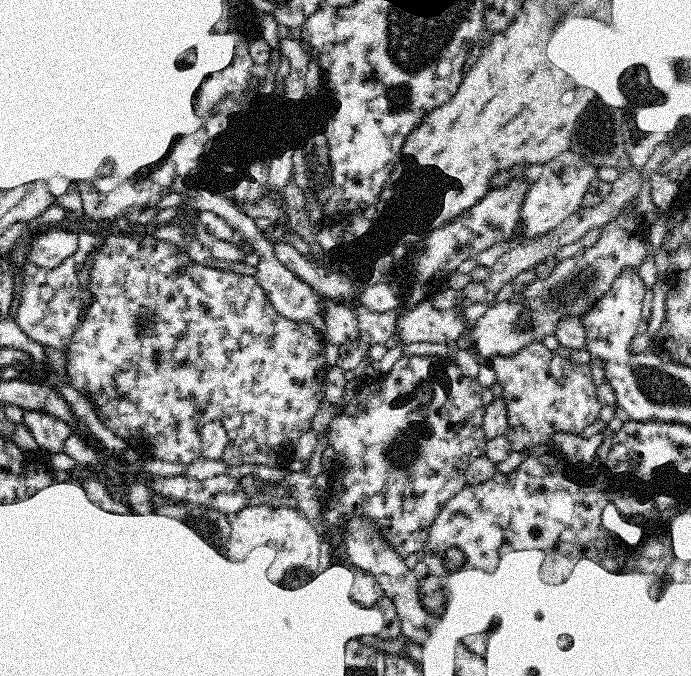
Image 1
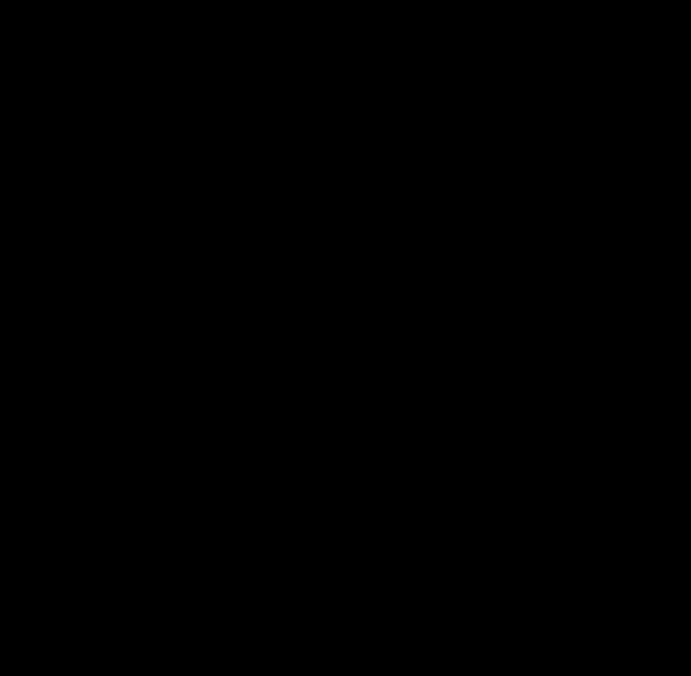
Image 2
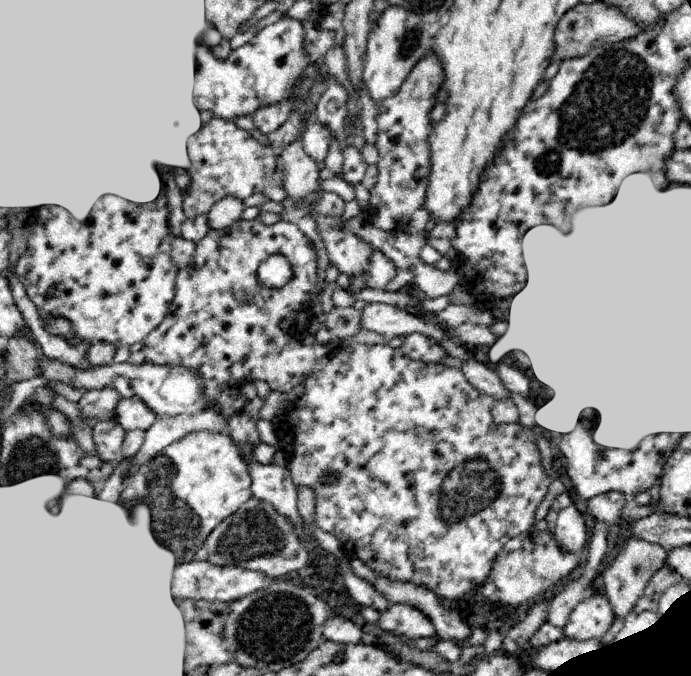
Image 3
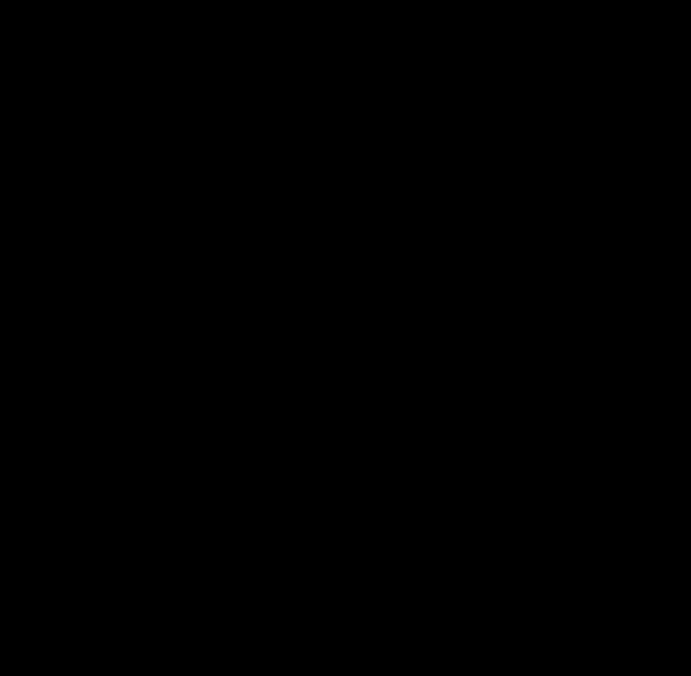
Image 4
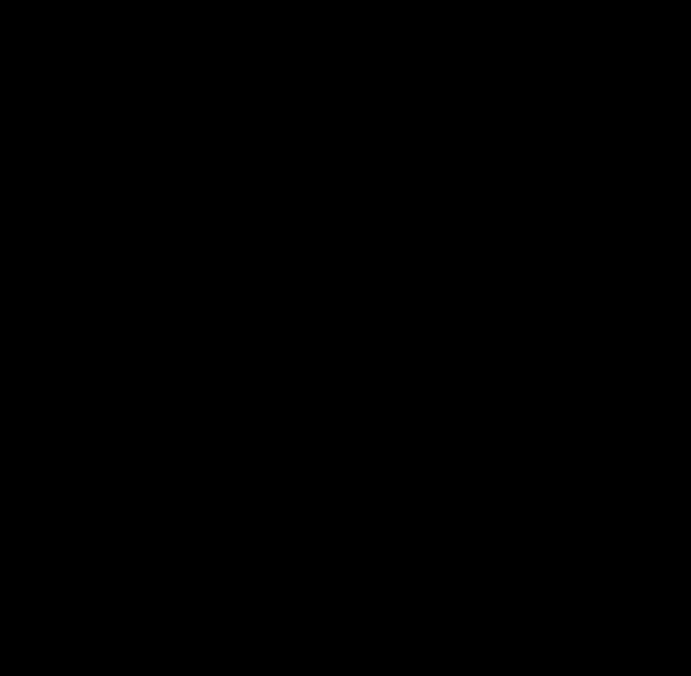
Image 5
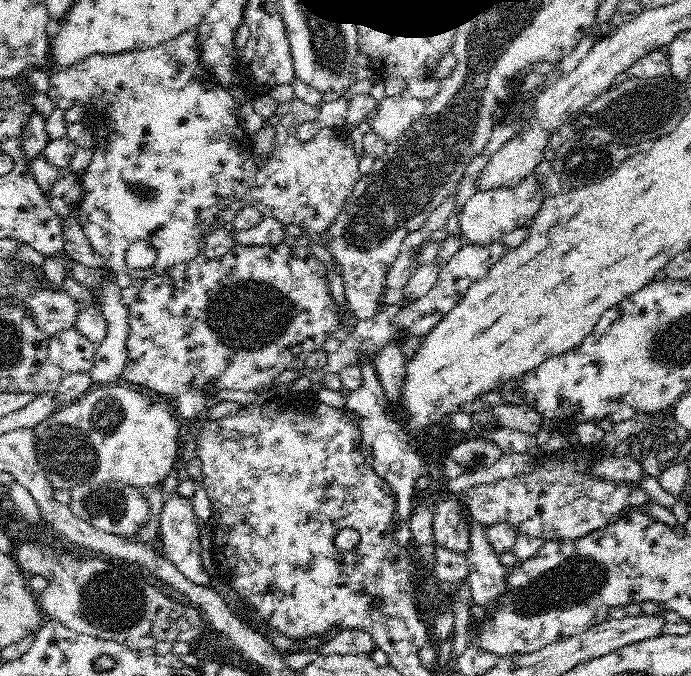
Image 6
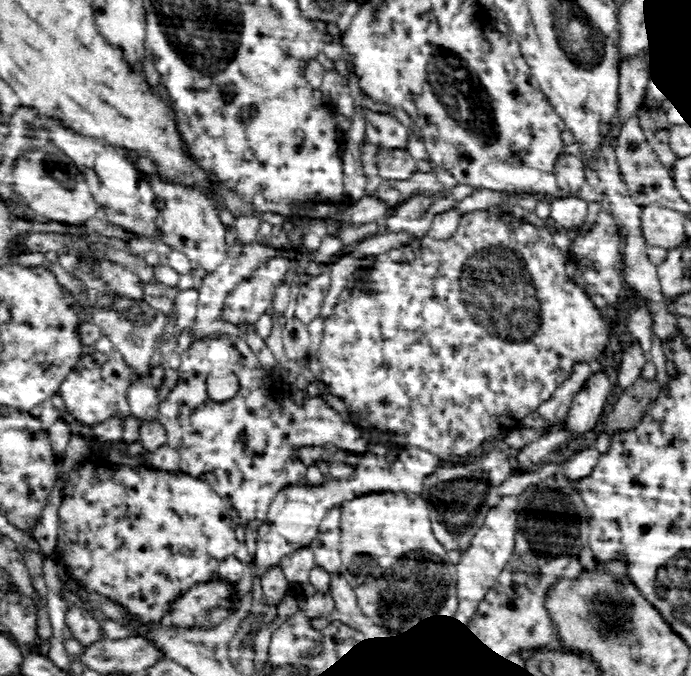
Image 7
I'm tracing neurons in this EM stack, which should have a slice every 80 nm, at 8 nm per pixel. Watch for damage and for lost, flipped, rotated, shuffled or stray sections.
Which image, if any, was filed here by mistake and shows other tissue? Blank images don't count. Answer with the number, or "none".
none

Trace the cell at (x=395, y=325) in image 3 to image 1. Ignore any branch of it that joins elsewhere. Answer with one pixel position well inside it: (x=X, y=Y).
(x=340, y=321)

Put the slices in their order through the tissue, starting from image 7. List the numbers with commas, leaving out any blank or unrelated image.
7, 3, 1, 6

